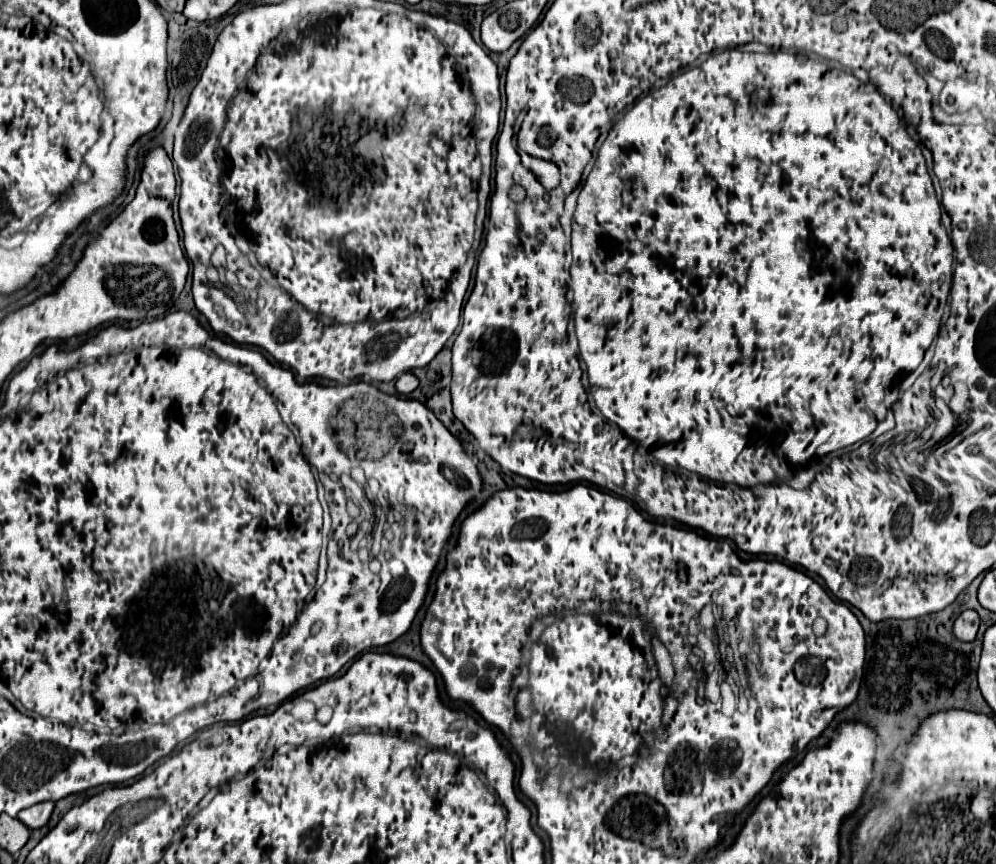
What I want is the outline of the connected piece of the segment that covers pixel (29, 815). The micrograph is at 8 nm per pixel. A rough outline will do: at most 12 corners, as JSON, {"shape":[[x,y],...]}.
{"shape":[[51,801],[23,809],[17,819],[27,829],[39,829],[49,821]]}

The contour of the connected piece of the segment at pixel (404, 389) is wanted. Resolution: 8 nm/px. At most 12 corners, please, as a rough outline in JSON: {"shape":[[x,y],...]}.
{"shape":[[413,373],[401,375],[395,383],[401,395],[417,389],[419,381]]}

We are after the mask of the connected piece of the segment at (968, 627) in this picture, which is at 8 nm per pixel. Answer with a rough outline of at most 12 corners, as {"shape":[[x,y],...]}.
{"shape":[[963,611],[953,625],[953,635],[973,641],[979,629],[977,611]]}

